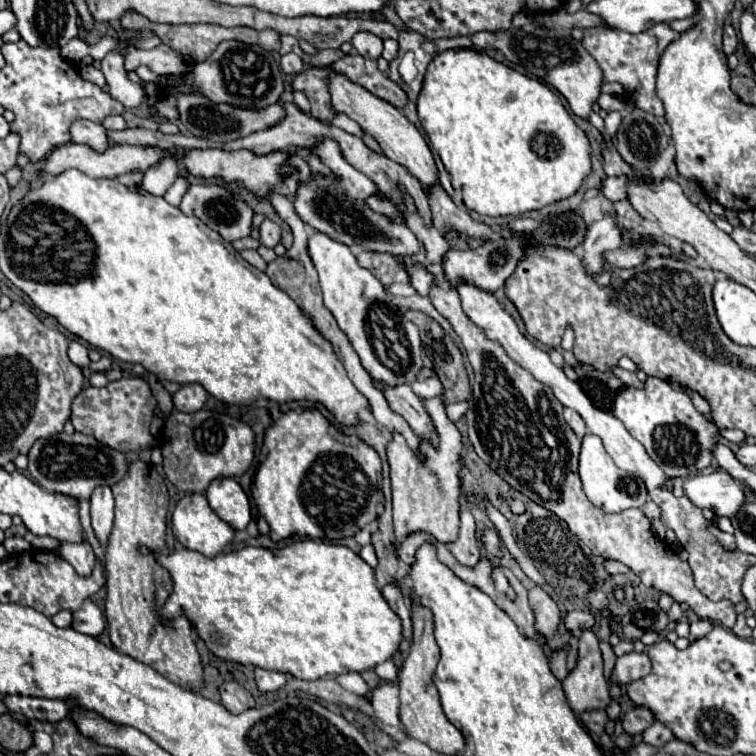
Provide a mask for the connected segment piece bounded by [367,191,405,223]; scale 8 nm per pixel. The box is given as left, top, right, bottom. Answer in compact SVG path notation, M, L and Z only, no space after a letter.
M375 193L375 195L371 195L369 199L367 199L367 205L375 211L375 213L379 213L379 215L385 215L385 217L389 217L391 221L395 221L395 223L405 223L405 217L403 217L403 213L401 213L401 209L397 207L397 203L389 197L389 195L385 195L385 193Z

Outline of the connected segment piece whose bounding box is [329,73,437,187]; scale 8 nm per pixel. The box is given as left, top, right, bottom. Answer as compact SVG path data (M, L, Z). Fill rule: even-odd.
M331 73L331 81L329 81L329 89L331 89L331 103L333 103L333 109L339 111L339 113L345 113L349 115L351 119L355 119L363 133L369 133L383 149L383 153L405 165L409 169L411 175L415 175L423 187L429 187L429 185L435 185L437 183L437 169L435 169L435 163L433 163L433 155L425 143L425 139L421 137L421 133L417 131L417 127L397 109L393 107L391 103L383 101L383 99L377 99L375 95L371 95L367 89L351 83L349 79L345 79L343 75L335 75Z

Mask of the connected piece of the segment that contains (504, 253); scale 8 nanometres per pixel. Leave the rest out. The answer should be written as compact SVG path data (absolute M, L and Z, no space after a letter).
M511 237L511 239L499 239L499 241L487 241L475 249L449 249L443 255L443 275L449 283L459 285L469 281L471 285L487 291L487 293L495 293L497 289L503 287L505 279L513 273L517 261L523 255L523 241L519 237Z

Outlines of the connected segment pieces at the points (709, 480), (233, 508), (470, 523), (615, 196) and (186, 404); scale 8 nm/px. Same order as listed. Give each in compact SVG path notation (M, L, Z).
M721 469L709 473L709 475L695 475L693 479L685 479L683 489L685 489L685 495L697 507L711 509L717 517L729 517L729 519L733 519L739 513L739 509L745 505L745 499L747 499L743 487L727 471L721 471Z
M215 479L207 489L213 511L221 515L233 529L245 529L251 519L251 507L245 491L235 479Z
M461 499L461 507L459 507L459 519L461 519L459 535L455 541L447 543L447 549L457 557L459 563L475 565L481 557L481 549L479 549L479 541L477 541L477 533L475 533L473 513L469 511L469 507L463 499Z
M607 177L603 181L603 195L609 199L609 201L619 201L619 199L625 199L627 197L627 191L625 191L625 183L627 179L625 177Z
M189 383L189 385L183 385L175 395L173 395L173 405L175 409L179 411L185 411L185 413L193 413L193 411L199 411L207 401L207 391L203 389L203 385L199 383Z

